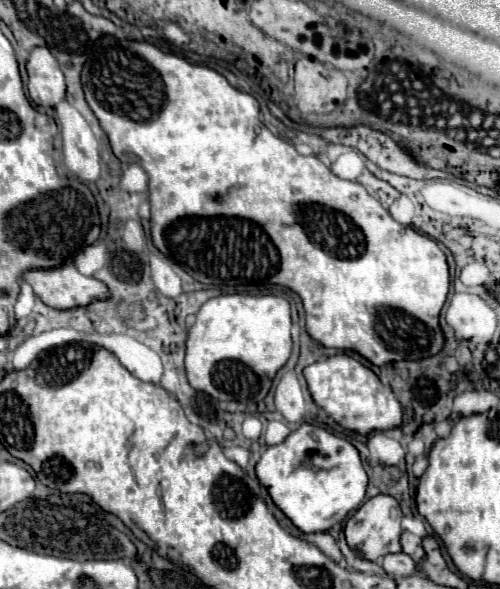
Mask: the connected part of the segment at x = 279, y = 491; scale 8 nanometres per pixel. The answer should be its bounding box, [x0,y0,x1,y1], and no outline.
[256,424,368,532]

